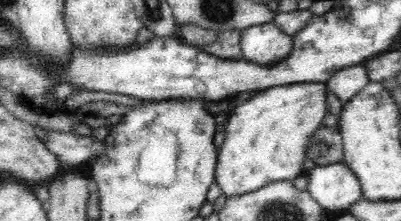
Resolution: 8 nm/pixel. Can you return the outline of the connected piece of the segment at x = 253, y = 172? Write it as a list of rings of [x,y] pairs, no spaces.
[[[295,83],[283,86],[276,86],[272,88],[260,91],[258,94],[254,94],[246,102],[239,104],[234,110],[233,114],[229,116],[225,125],[225,139],[220,146],[220,154],[217,156],[217,164],[215,168],[215,181],[220,185],[221,193],[224,196],[242,196],[242,194],[248,194],[248,192],[254,192],[254,190],[260,190],[263,186],[266,186],[270,182],[278,182],[280,180],[294,180],[297,176],[306,173],[304,168],[304,160],[307,158],[307,144],[310,134],[314,130],[318,130],[322,126],[322,118],[326,116],[326,84],[308,84],[308,83]]]

